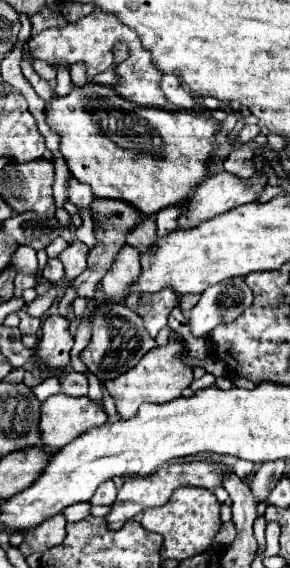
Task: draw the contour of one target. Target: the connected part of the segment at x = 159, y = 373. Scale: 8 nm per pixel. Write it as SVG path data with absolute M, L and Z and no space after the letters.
M171 340L167 346L153 348L149 354L145 354L143 360L135 368L131 368L127 374L119 376L117 380L105 382L105 388L109 396L115 400L115 408L121 418L135 416L143 402L165 404L181 396L183 388L187 388L193 382L193 370L183 364L181 352L183 352L183 344L177 340Z

